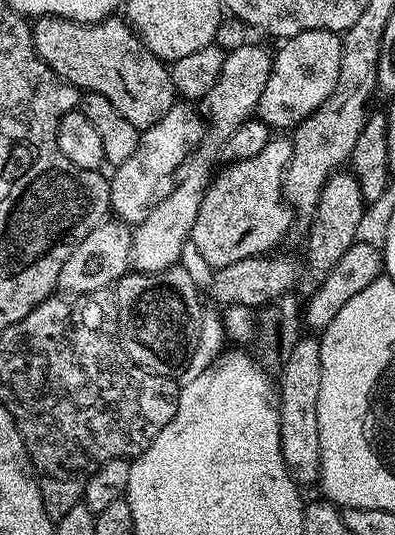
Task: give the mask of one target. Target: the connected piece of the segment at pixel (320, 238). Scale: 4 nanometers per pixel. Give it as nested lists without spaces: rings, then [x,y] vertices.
[[[341,168],[330,174],[327,184],[323,184],[323,192],[317,201],[317,207],[311,211],[313,218],[309,222],[309,243],[305,246],[303,257],[303,277],[299,282],[299,290],[308,296],[316,290],[317,286],[339,264],[339,256],[347,252],[353,243],[358,241],[361,230],[361,221],[365,218],[367,203],[361,194],[359,180],[348,169]]]

